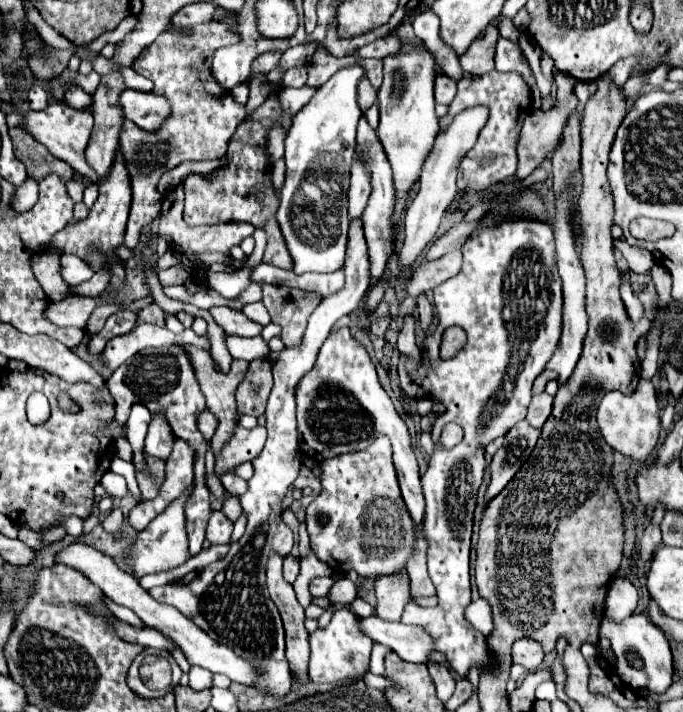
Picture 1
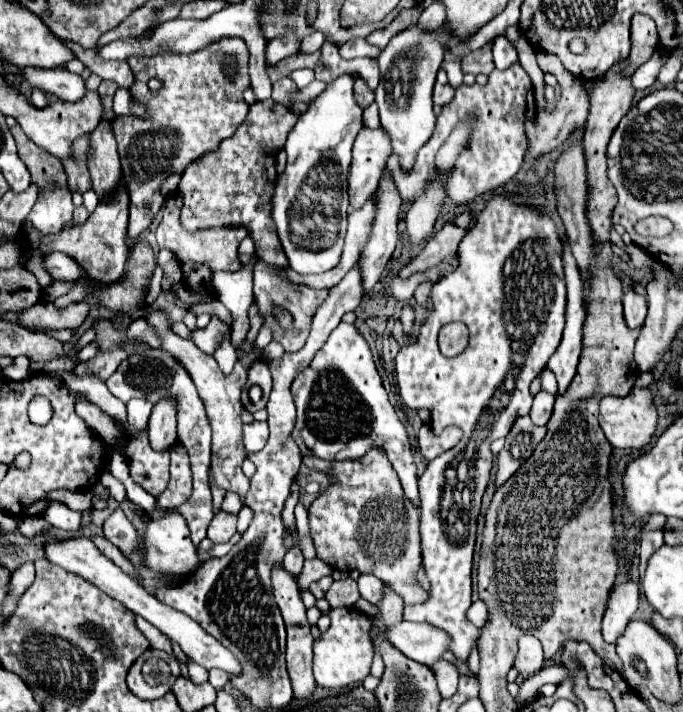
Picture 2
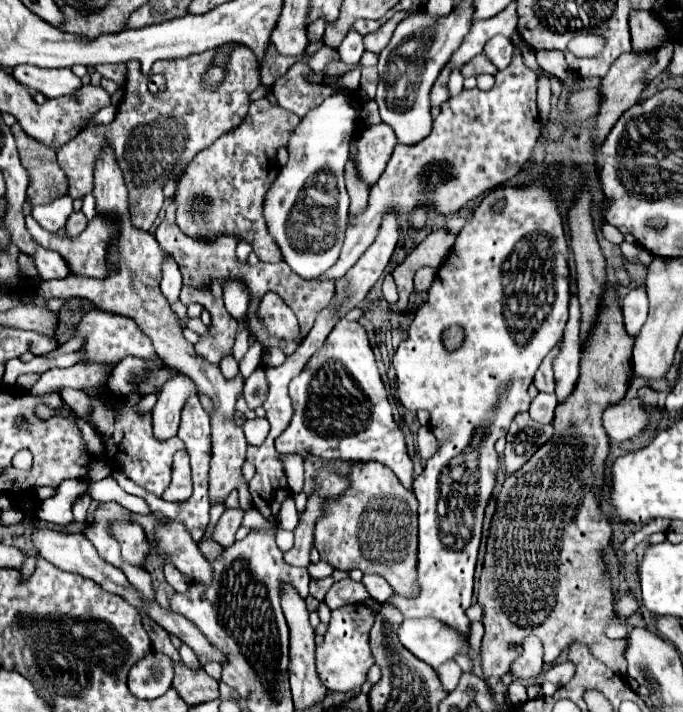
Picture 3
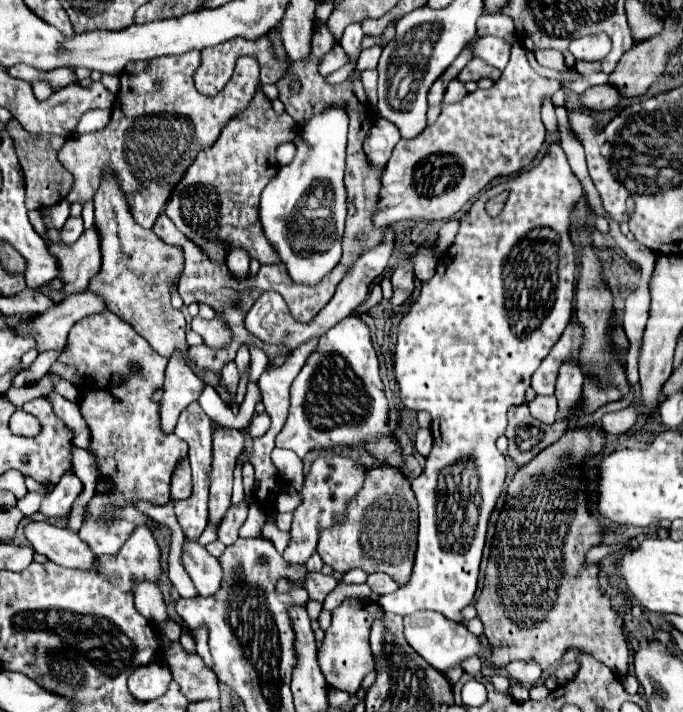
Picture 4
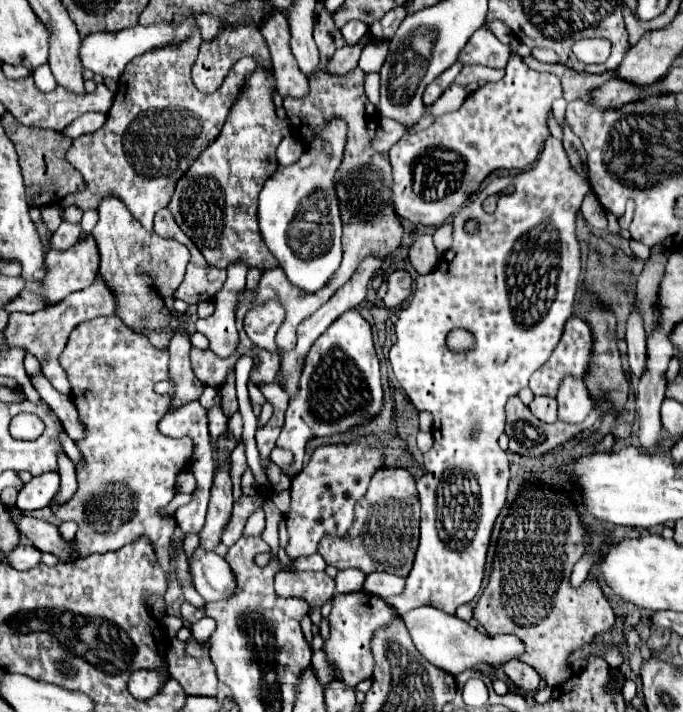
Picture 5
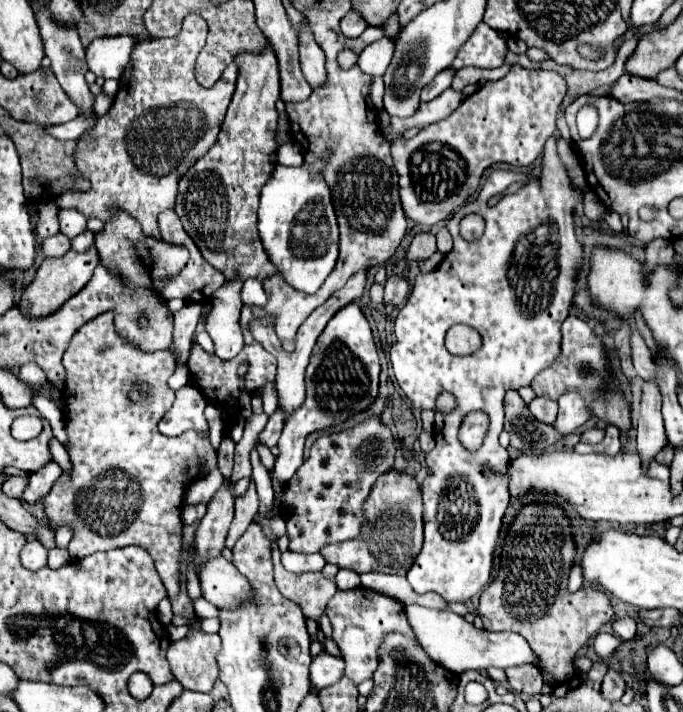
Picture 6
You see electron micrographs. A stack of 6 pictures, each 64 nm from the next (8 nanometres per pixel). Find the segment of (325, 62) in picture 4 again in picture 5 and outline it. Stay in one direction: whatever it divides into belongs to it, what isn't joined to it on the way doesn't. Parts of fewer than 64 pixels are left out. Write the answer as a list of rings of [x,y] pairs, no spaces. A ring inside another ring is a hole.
[[[344,46],[344,48],[338,48],[336,54],[330,58],[328,66],[326,66],[326,72],[328,74],[346,74],[350,72],[352,68],[358,66],[358,58],[360,58],[360,52],[362,52],[362,46]]]

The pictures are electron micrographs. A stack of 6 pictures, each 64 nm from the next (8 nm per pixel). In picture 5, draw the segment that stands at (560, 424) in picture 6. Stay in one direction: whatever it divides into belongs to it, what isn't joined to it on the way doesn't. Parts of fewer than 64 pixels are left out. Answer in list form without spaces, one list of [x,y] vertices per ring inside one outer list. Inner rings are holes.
[[[568,376],[564,384],[560,384],[556,400],[558,400],[558,418],[570,424],[582,422],[594,408],[586,384],[582,380],[572,380],[572,376]]]

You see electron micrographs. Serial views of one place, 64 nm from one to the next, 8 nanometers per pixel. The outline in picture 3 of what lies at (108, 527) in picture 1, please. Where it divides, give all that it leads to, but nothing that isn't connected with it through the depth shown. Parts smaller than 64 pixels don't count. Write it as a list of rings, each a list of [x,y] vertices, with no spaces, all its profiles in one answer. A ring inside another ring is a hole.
[[[116,520],[110,524],[110,534],[120,543],[124,560],[132,562],[134,566],[144,564],[150,552],[150,542],[146,540],[144,530],[138,524],[130,520]]]

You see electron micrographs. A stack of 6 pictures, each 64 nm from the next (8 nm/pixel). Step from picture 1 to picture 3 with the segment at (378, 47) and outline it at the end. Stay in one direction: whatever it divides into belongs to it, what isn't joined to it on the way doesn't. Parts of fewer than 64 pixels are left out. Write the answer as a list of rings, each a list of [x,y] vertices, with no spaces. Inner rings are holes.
[[[352,30],[346,34],[344,42],[338,46],[340,60],[346,64],[358,64],[364,52],[366,52],[366,48],[364,48],[362,36],[358,32],[352,32]]]

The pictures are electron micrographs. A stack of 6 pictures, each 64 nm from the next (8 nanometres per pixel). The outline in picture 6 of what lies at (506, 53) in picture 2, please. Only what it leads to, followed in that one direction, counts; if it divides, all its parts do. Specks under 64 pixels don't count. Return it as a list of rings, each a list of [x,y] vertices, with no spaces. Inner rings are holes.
[[[482,22],[466,40],[466,44],[460,48],[456,60],[452,62],[452,68],[456,70],[464,66],[498,68],[504,64],[506,52],[508,52],[506,42],[498,36],[494,28]]]

